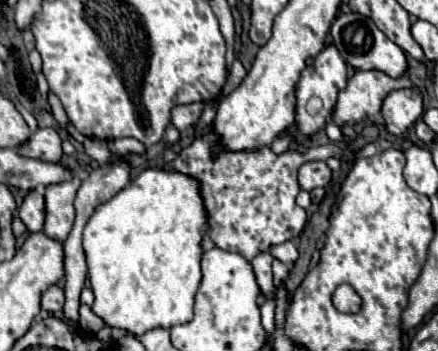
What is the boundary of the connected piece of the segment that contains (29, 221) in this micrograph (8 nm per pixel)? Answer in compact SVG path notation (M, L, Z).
M31 190L19 208L19 218L29 232L43 230L45 224L45 200L41 190Z

